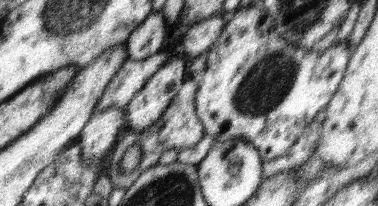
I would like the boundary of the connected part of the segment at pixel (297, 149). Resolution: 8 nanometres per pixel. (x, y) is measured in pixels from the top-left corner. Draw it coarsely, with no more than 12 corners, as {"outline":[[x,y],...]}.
{"outline":[[314,119],[285,155],[263,163],[262,182],[303,164],[319,144]]}

